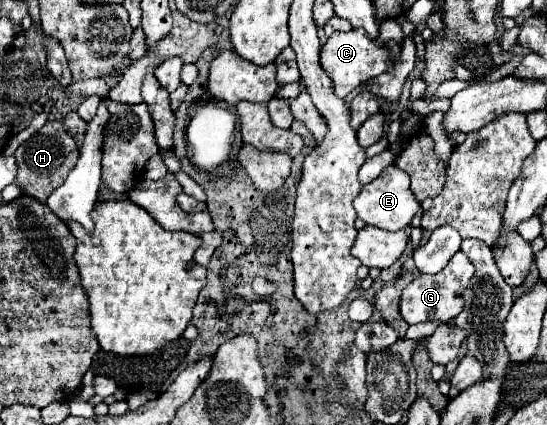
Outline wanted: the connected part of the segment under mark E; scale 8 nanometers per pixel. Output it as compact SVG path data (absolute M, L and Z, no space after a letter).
M389 165L375 181L363 185L359 197L355 199L355 211L357 215L373 227L385 229L385 231L397 231L411 223L413 215L419 211L419 201L415 199L411 187L409 187L409 175L395 165Z

